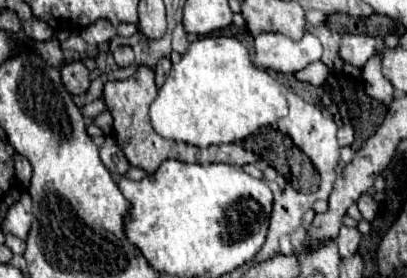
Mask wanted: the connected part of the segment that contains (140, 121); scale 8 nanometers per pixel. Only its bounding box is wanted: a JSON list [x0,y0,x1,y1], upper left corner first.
[103,67,187,173]

